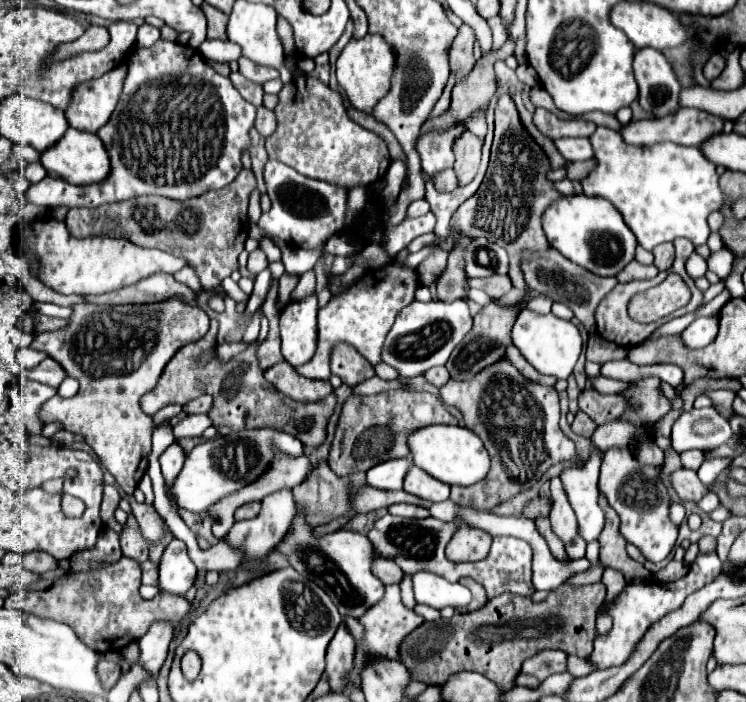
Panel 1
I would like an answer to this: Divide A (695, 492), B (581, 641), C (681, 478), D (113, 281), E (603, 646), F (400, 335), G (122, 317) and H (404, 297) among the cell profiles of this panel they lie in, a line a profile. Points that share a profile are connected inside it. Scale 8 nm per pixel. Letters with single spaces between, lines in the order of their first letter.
A C
B
D
E
F
G
H

